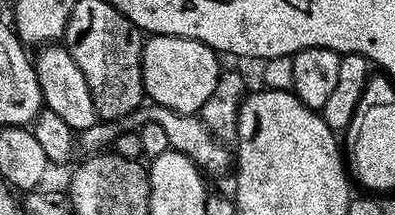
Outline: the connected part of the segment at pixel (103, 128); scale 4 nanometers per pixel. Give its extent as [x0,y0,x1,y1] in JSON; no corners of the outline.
[77,102,233,177]

